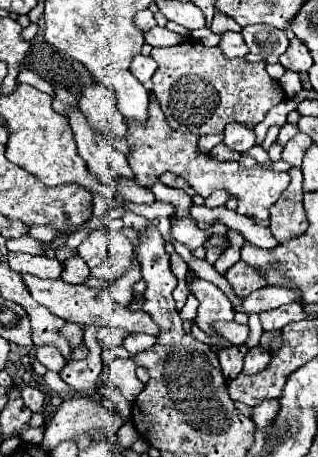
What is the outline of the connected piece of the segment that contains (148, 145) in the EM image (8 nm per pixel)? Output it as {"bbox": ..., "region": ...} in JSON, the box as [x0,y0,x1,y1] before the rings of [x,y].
{"bbox":[127,101,289,219],"region":[[[157,101],[149,103],[149,117],[147,123],[127,121],[127,143],[131,145],[133,153],[129,155],[129,165],[135,173],[135,179],[141,187],[151,187],[155,179],[159,179],[165,171],[173,171],[181,175],[201,197],[209,197],[215,189],[227,189],[231,195],[239,199],[237,213],[253,217],[253,219],[269,219],[269,207],[279,199],[283,189],[289,185],[287,171],[271,171],[263,169],[261,165],[255,167],[241,167],[235,161],[217,163],[209,155],[201,155],[197,151],[197,135],[193,133],[179,133],[171,129],[165,121],[165,115],[159,109]]]}

